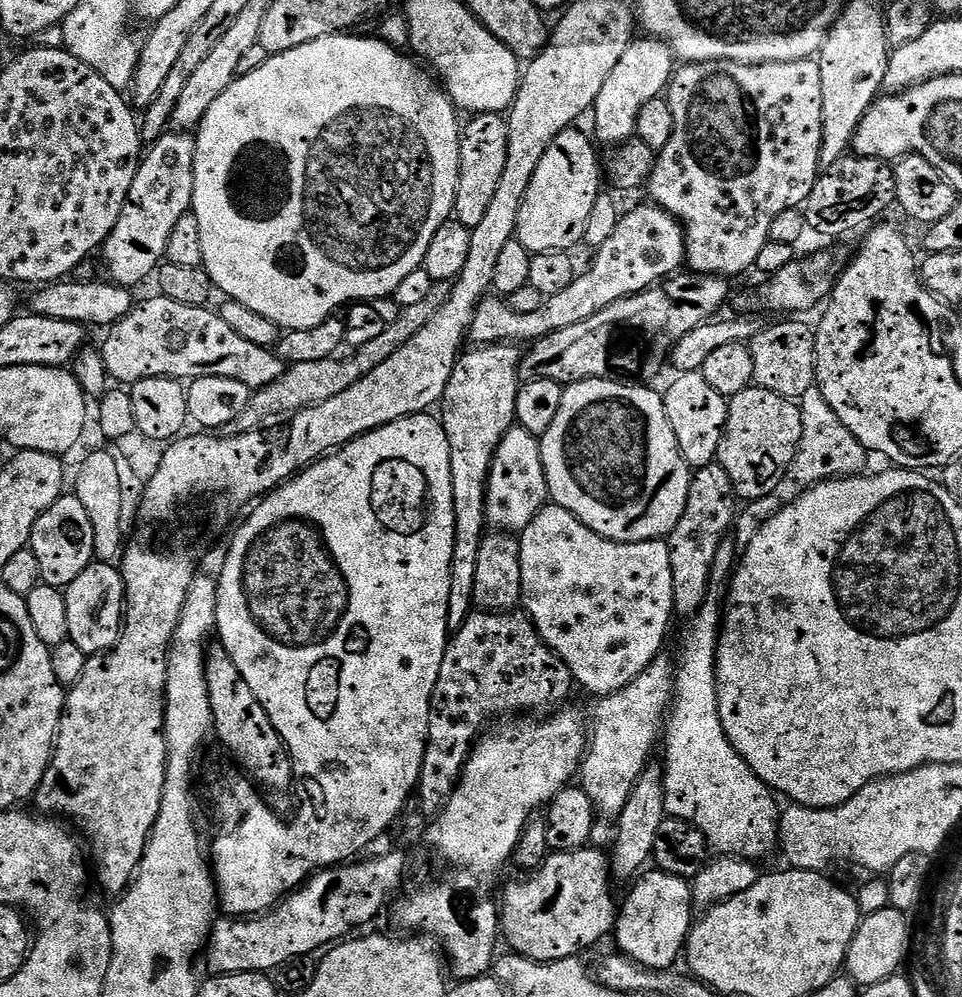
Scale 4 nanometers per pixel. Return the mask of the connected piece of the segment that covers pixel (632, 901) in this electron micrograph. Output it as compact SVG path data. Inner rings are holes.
M645 871L631 885L632 893L619 905L614 937L620 947L617 949L634 963L648 968L671 969L679 956L681 959L688 942L688 933L692 931L692 886L681 876L651 871Z

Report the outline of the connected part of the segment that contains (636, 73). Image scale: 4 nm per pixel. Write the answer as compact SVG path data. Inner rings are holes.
M655 38L633 39L632 44L622 54L622 59L614 66L598 93L596 105L590 113L596 119L594 136L601 145L615 146L633 139L636 133L636 119L639 111L651 100L659 100L665 95L666 89L674 75L674 57L671 47L663 40Z

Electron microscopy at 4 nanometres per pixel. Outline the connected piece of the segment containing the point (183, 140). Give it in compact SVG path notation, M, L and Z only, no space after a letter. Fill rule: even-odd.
M168 130L164 135L151 145L147 149L146 155L141 159L140 168L136 171L136 177L134 178L134 186L130 186L130 194L126 198L126 206L122 210L122 214L118 218L118 222L114 226L114 230L103 242L102 253L104 252L104 268L108 271L106 274L107 279L112 281L113 284L119 284L120 286L129 290L135 289L135 284L140 284L144 279L151 277L153 273L159 269L162 261L166 257L166 246L170 242L170 233L174 231L174 226L178 222L178 218L182 218L182 214L186 214L192 206L192 195L194 194L194 158L196 157L196 138L195 135L189 134L184 130Z

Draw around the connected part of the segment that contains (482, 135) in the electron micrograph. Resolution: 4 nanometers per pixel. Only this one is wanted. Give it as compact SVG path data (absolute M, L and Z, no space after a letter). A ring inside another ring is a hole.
M482 112L471 117L460 134L460 173L456 191L454 218L471 230L482 222L490 201L498 191L502 169L506 167L508 153L508 122L499 112Z

